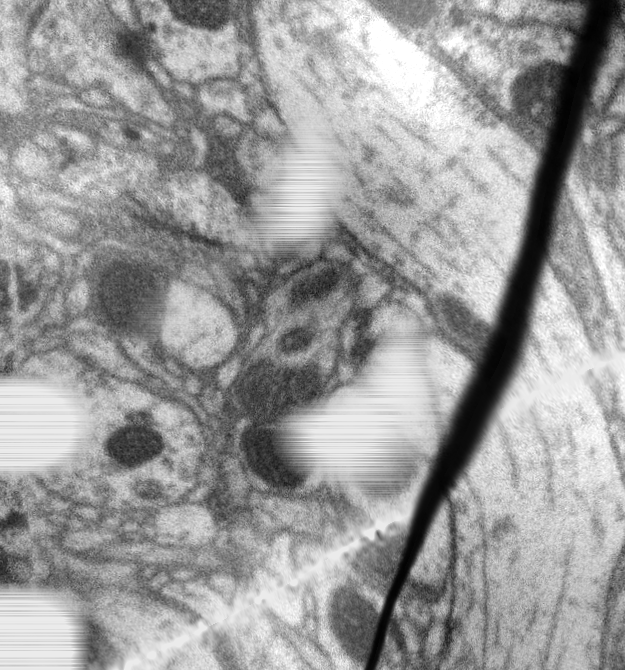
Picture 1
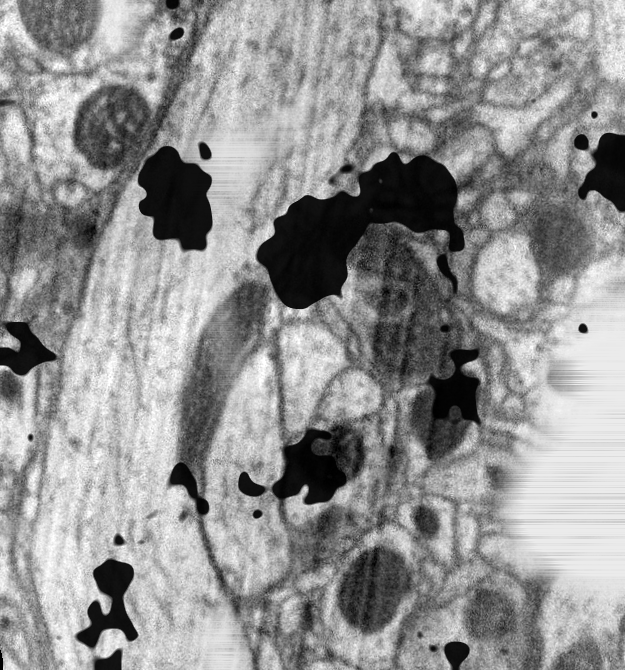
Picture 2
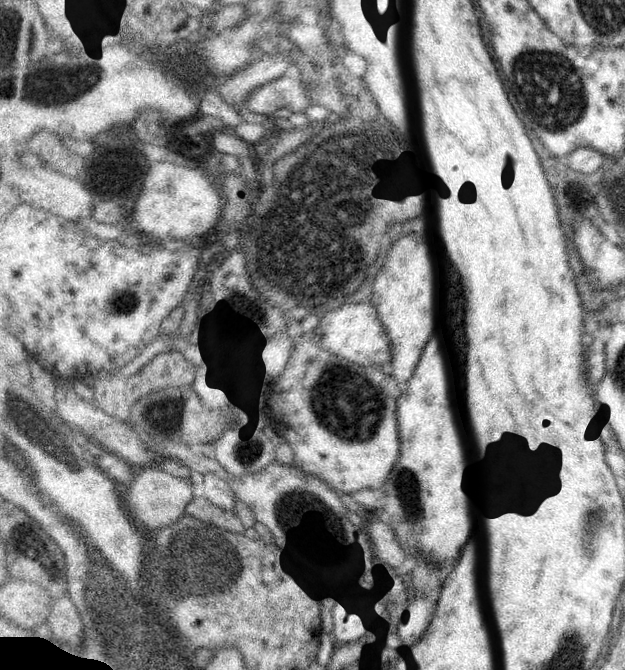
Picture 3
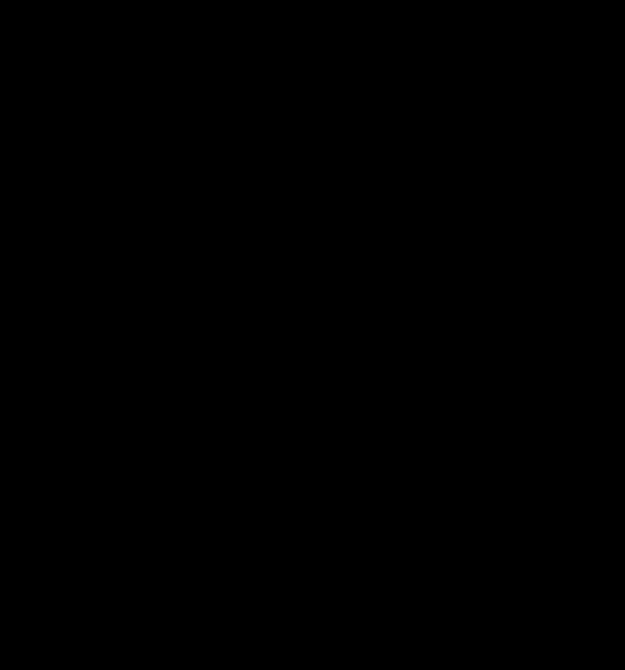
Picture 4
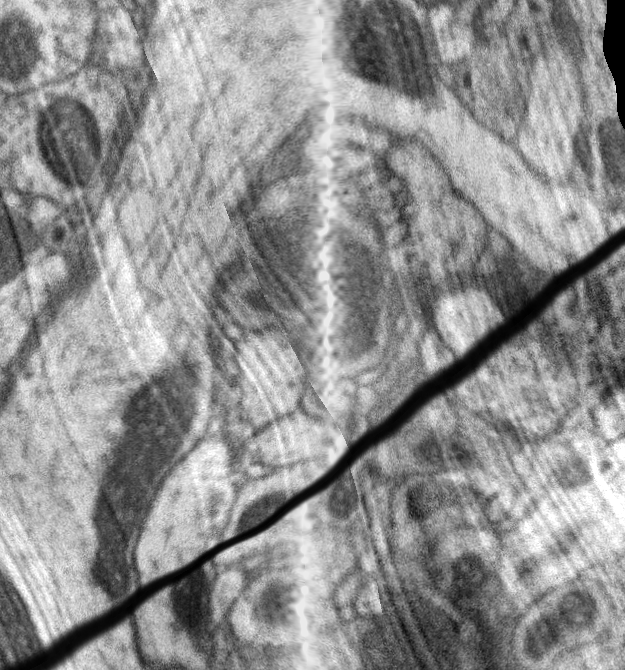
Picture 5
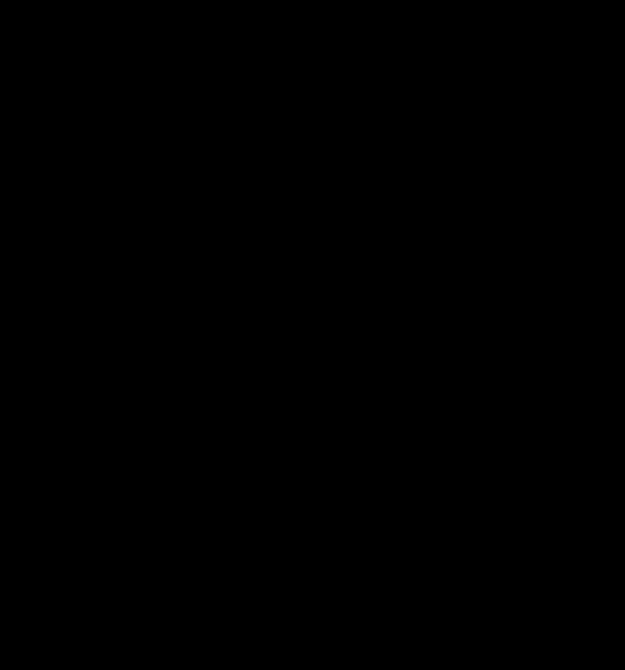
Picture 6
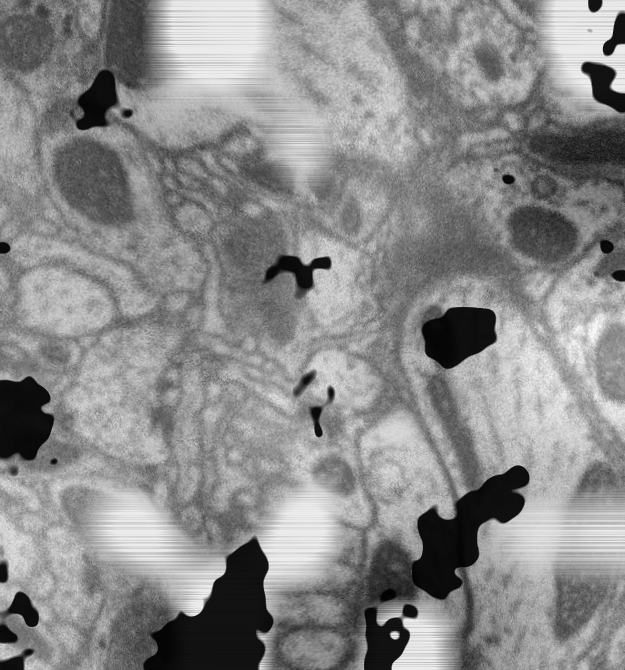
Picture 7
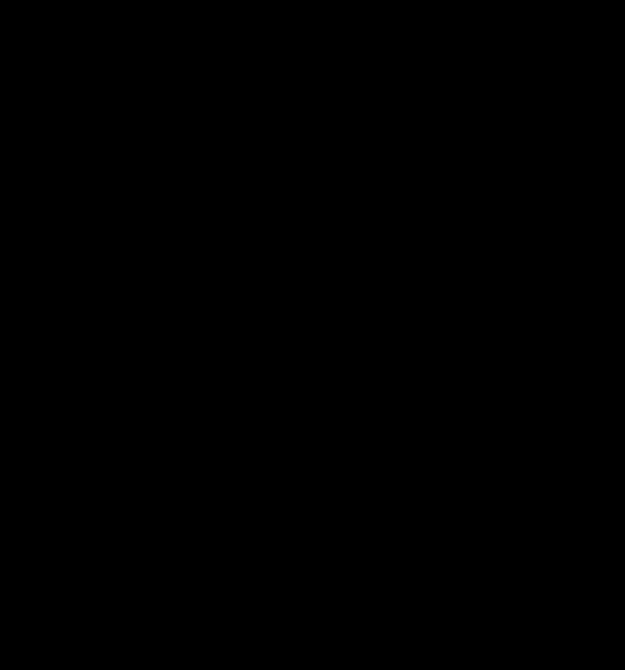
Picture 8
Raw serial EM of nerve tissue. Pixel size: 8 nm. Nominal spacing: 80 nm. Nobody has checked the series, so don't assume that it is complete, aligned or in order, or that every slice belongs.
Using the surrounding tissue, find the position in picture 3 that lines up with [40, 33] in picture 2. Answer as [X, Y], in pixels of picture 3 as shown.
[624, 4]

